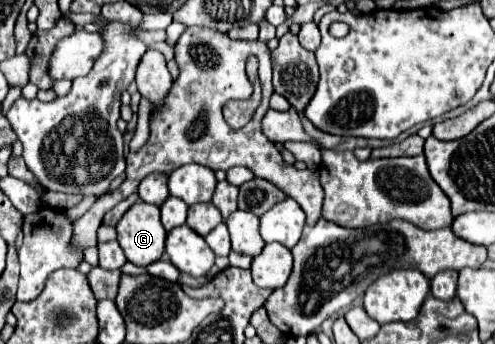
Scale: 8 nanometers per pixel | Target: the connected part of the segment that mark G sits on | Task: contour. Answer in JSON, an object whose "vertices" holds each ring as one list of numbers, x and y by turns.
{"vertices":[[143,201,135,203,117,223,117,241,127,261,137,267,147,267,163,257,165,233,159,207]]}

